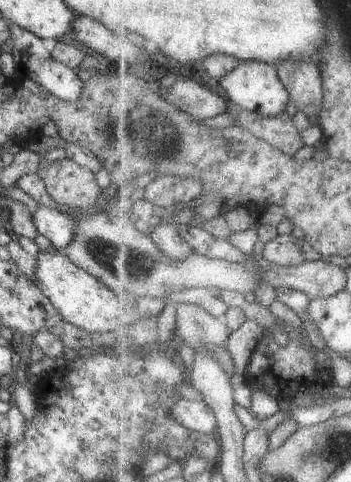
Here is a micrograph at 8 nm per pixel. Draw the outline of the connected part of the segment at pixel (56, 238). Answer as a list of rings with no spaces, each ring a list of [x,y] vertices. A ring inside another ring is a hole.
[[[40,205],[31,214],[37,232],[50,241],[54,252],[60,252],[72,242],[75,223],[68,215]]]

